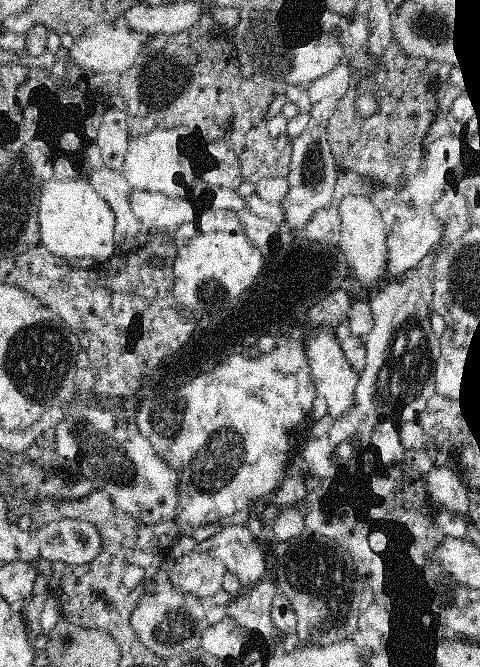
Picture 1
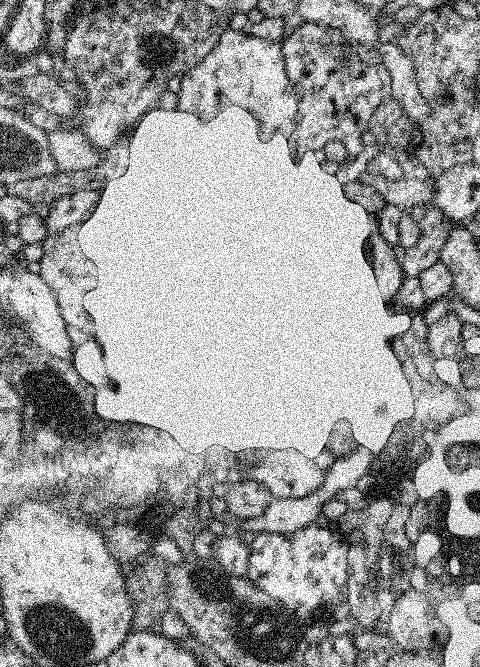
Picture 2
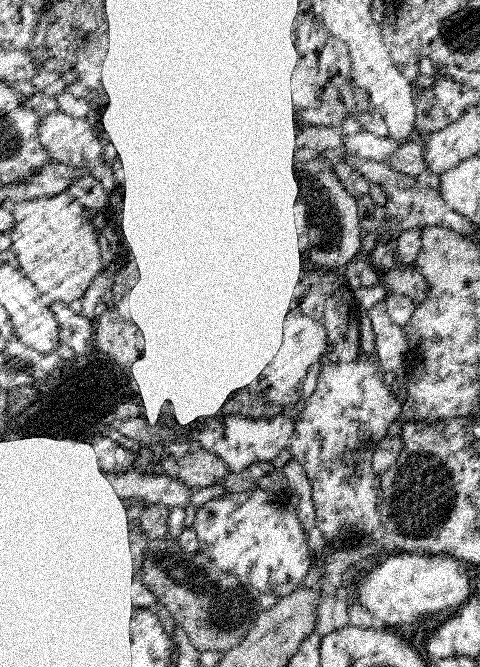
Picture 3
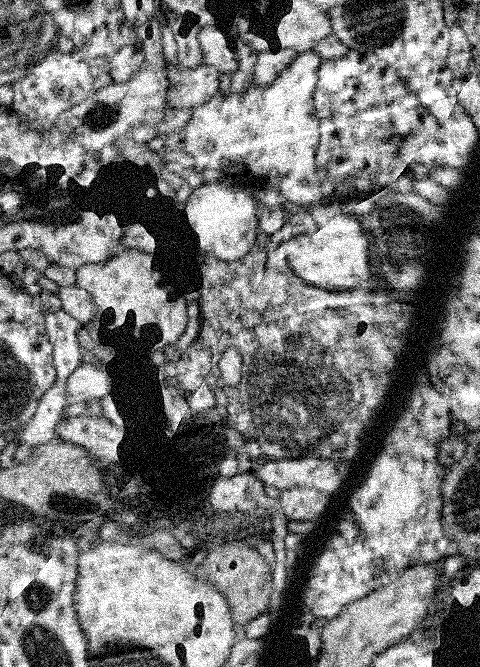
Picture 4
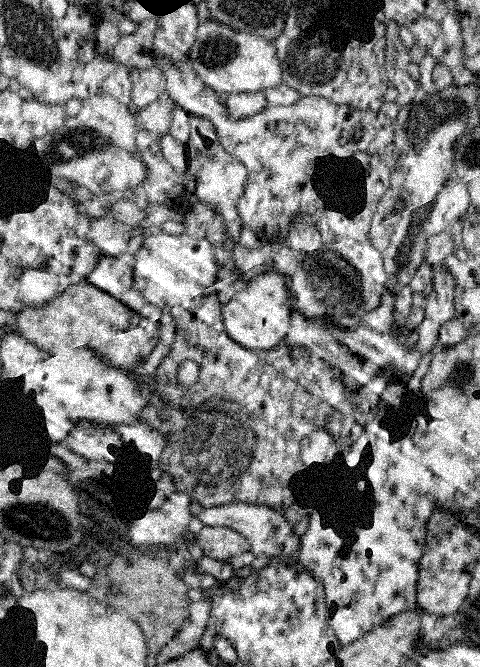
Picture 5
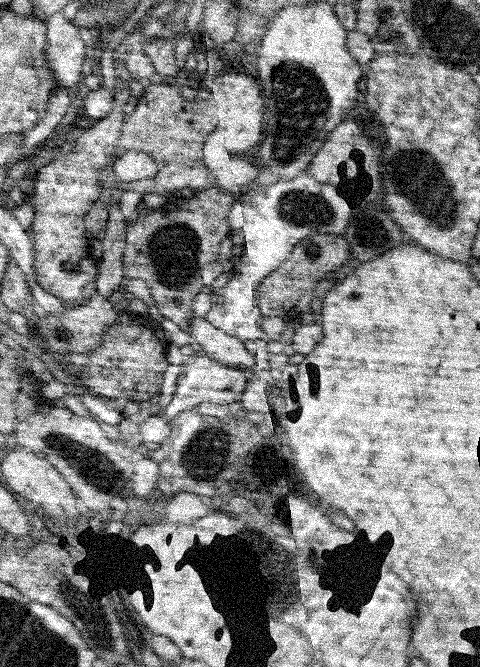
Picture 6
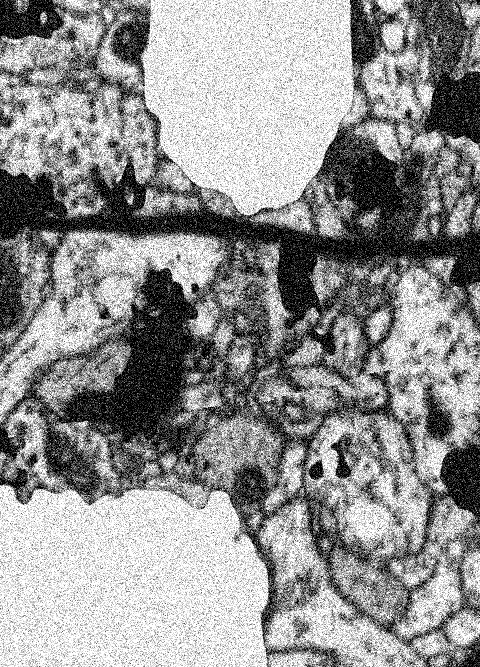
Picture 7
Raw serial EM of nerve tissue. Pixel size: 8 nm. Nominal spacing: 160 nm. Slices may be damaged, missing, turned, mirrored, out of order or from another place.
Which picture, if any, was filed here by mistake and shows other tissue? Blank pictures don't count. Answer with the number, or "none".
6

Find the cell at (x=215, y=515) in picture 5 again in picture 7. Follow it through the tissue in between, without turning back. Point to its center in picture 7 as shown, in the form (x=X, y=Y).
(x=357, y=388)

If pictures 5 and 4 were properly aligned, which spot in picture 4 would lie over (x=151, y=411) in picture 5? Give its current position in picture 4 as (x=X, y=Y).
(x=222, y=367)

